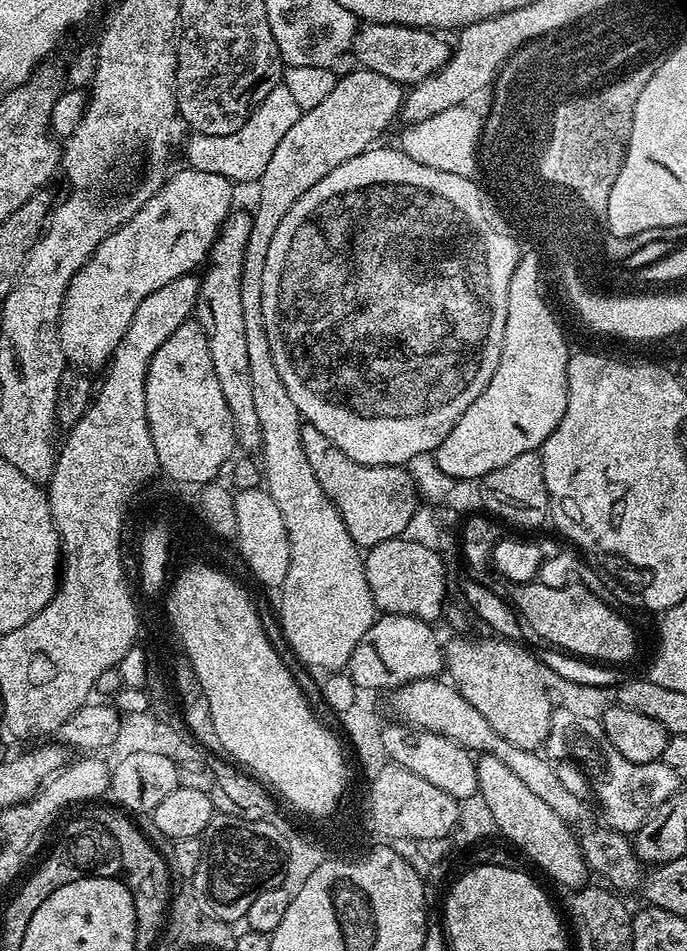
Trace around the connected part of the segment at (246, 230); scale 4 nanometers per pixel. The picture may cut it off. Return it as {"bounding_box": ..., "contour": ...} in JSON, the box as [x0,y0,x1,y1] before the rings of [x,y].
{"bounding_box":[202,210,260,450],"contour":[[[233,210],[224,219],[224,225],[216,233],[216,241],[212,244],[212,251],[206,257],[208,273],[202,276],[202,296],[208,299],[208,316],[212,319],[210,324],[210,339],[208,345],[212,351],[212,361],[218,374],[218,382],[222,386],[222,394],[226,394],[226,404],[230,406],[232,423],[236,425],[236,439],[241,449],[254,450],[260,448],[260,423],[258,422],[258,409],[254,406],[254,386],[250,378],[250,354],[246,352],[246,318],[242,312],[242,290],[240,283],[244,274],[244,255],[250,242],[250,234],[254,216],[251,211],[239,212]]]}

